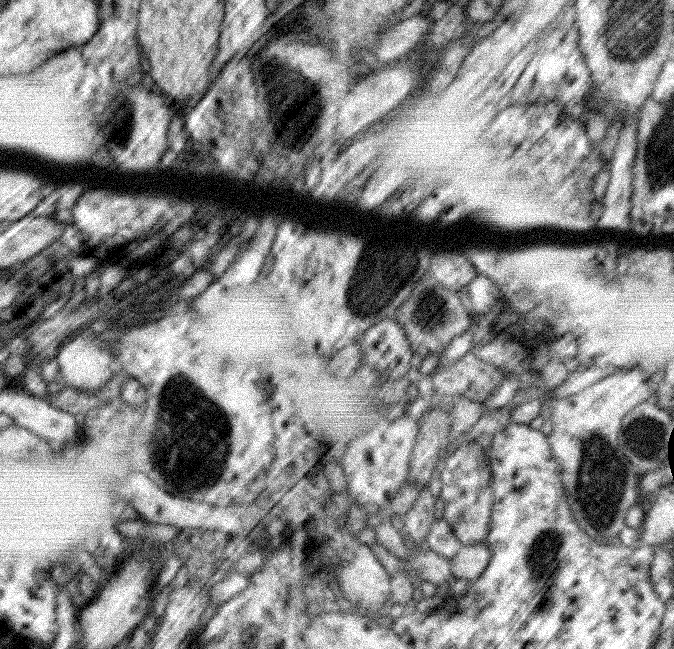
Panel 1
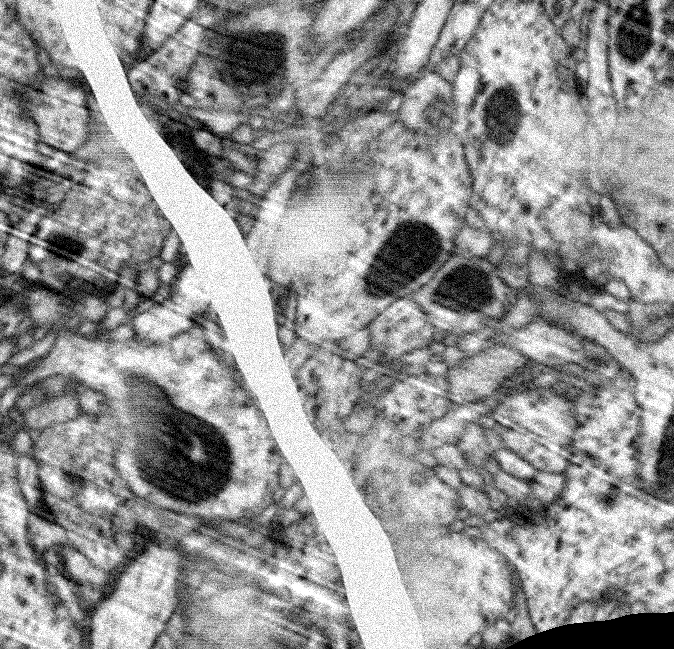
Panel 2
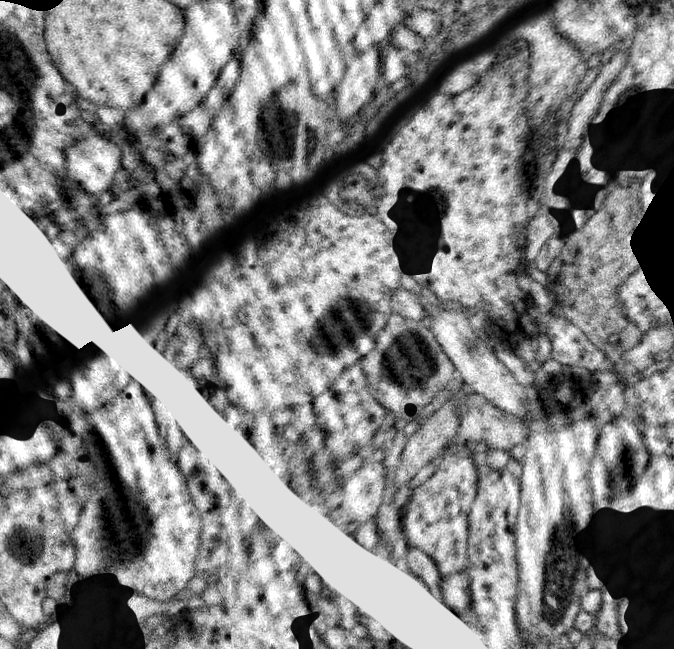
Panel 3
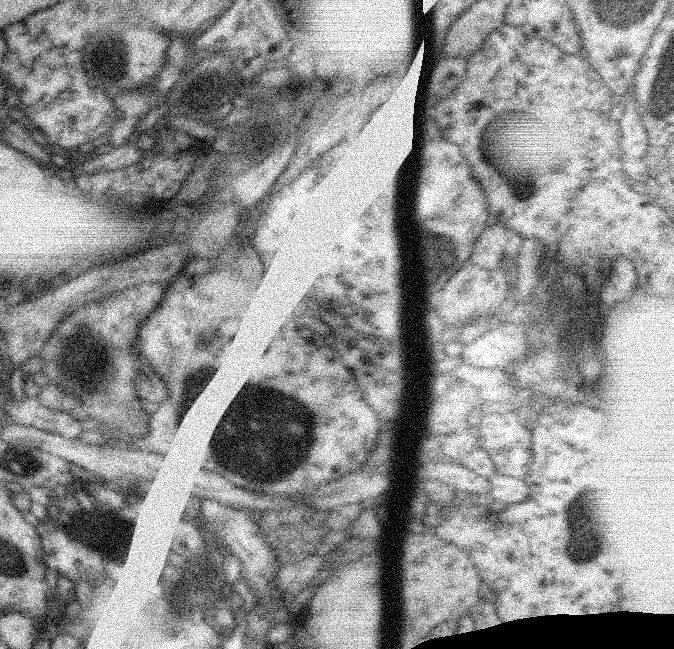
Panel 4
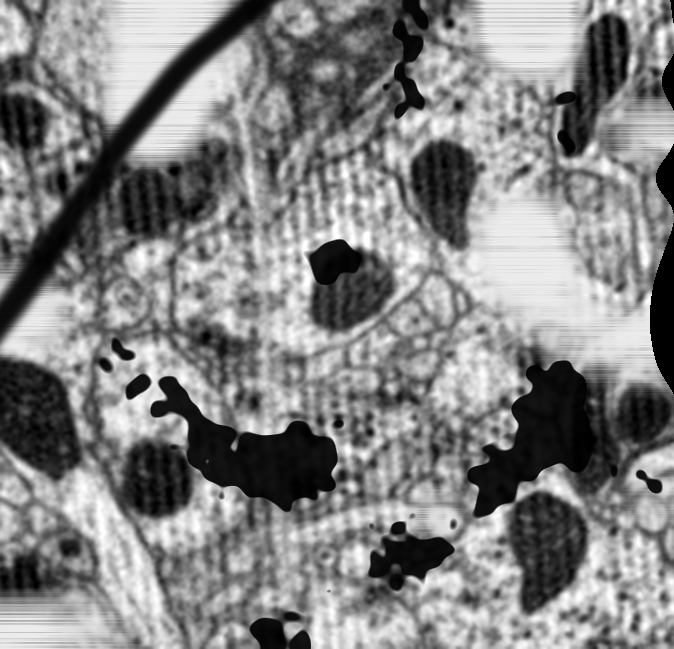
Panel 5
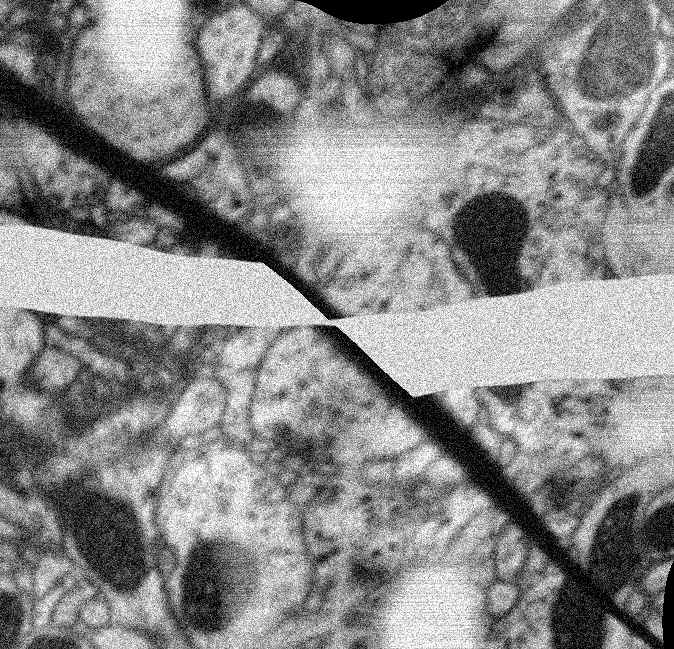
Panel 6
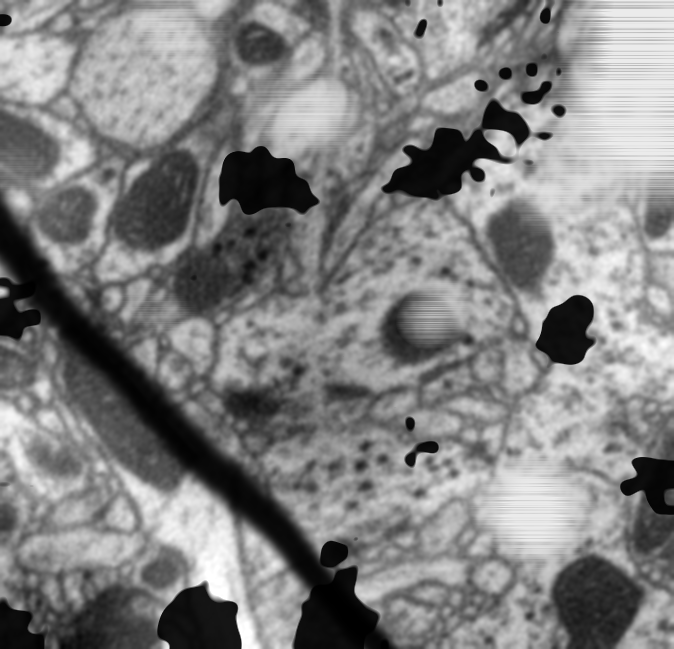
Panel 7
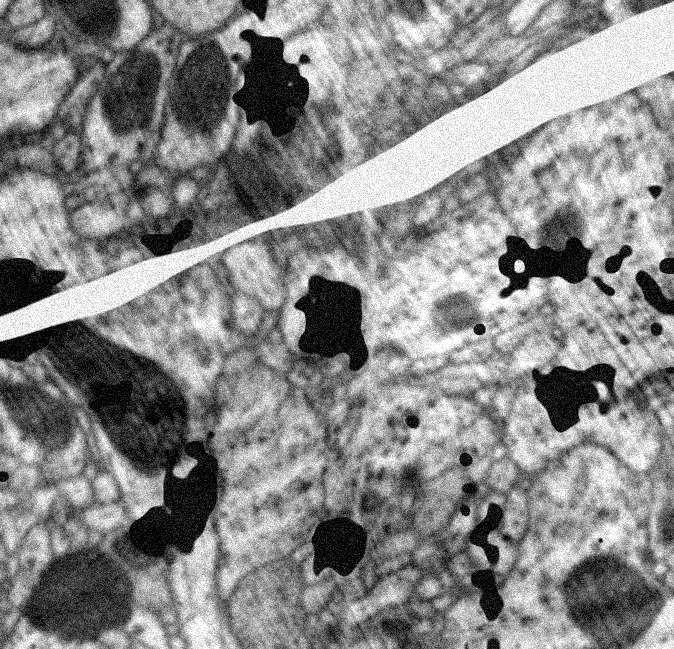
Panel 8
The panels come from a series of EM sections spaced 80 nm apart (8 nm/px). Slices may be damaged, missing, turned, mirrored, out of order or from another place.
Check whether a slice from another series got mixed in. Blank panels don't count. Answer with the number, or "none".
none

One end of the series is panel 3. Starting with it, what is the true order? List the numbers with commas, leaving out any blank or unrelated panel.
3, 2, 1, 4, 6, 5, 7, 8

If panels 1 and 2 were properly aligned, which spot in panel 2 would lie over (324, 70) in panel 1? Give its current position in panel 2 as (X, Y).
(271, 14)

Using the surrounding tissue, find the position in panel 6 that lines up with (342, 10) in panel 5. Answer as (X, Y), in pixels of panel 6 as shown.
(401, 105)

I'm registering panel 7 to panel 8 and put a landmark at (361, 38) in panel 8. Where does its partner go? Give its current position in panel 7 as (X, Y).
(351, 83)

